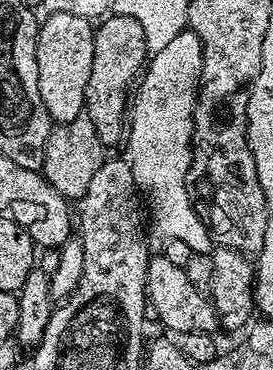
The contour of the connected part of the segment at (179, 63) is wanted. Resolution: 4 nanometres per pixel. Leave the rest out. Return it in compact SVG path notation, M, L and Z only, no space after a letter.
M184 29L170 41L165 48L160 48L149 59L137 87L138 99L133 99L132 113L128 118L128 142L130 138L130 154L128 161L132 168L134 182L148 207L148 218L152 230L171 242L181 240L188 244L195 254L210 254L212 250L212 235L209 225L194 211L190 203L190 190L186 187L186 173L190 170L190 146L192 150L192 135L194 132L194 103L198 96L198 83L202 77L202 41L191 30Z

